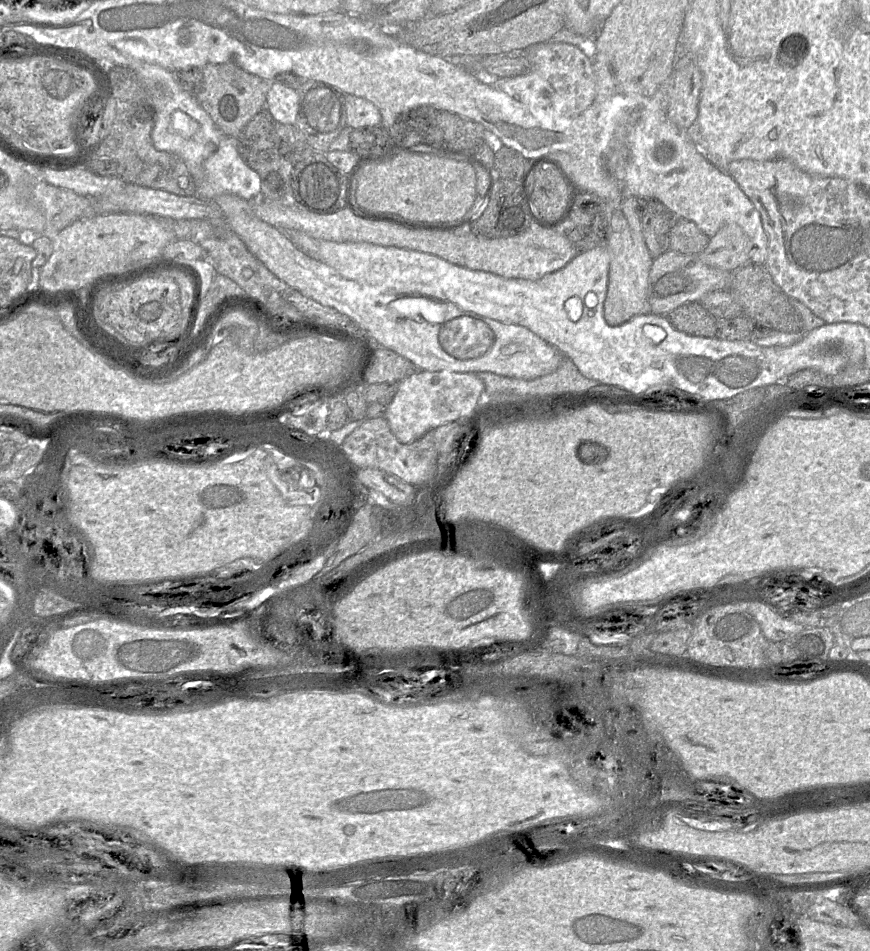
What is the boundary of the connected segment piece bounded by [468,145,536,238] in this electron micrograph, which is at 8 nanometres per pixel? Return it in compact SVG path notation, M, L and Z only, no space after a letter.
M505 145L494 152L494 165L490 171L493 184L489 196L478 210L478 217L468 227L473 234L482 238L507 238L521 234L532 223L536 223L524 196L522 185L530 165L531 160L525 159L518 151Z

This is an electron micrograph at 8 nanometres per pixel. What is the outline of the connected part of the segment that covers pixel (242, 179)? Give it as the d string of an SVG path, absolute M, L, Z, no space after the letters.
M222 134L217 149L205 160L205 179L197 183L196 196L201 199L215 199L221 194L234 194L245 200L260 199L261 180L259 174L250 168L238 152L238 137Z

